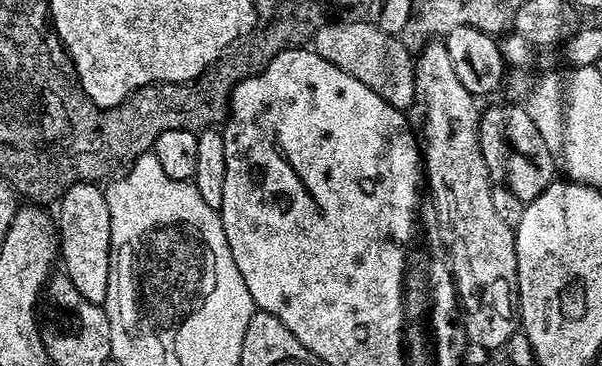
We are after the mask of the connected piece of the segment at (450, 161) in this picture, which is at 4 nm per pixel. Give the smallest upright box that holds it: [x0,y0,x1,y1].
[409,41,519,349]

